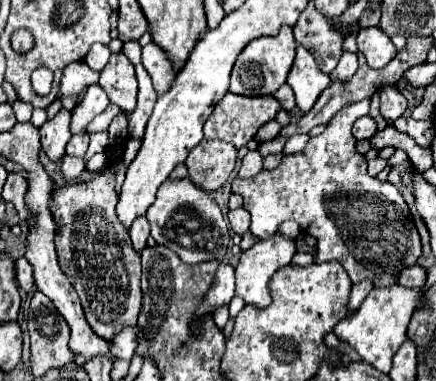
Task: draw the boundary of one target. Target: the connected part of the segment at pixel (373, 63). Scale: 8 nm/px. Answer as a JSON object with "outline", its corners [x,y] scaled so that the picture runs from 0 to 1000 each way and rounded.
{"outline":[[[865,68],[828,73],[819,89],[819,121],[851,178],[878,178],[911,147],[897,100]]]}

